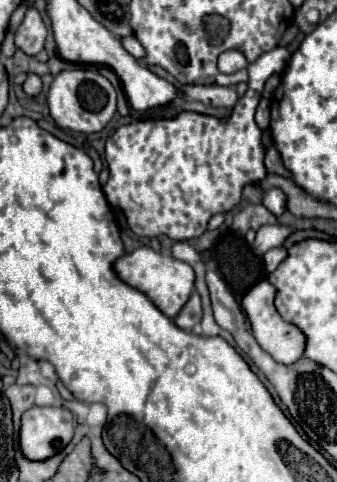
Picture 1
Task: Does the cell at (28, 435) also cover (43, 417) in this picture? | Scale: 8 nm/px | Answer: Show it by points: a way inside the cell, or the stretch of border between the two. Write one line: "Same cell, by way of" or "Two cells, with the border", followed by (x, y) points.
Same cell, by way of (40, 431)

